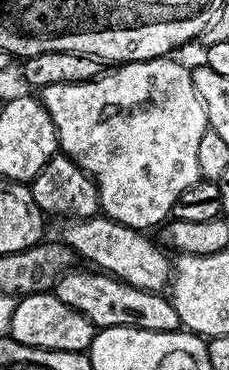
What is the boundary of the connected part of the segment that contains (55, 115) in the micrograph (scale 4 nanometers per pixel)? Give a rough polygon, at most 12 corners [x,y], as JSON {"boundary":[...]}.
{"boundary":[[176,57],[43,88],[101,212],[147,232],[210,130]]}

